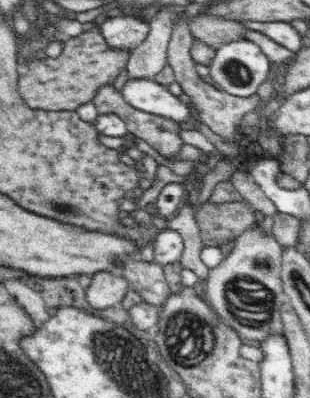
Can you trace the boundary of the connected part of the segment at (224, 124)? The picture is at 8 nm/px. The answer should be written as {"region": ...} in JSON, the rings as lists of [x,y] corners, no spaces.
{"region":[[[180,17],[175,20],[172,27],[171,41],[168,47],[167,63],[172,66],[175,81],[181,85],[183,93],[186,93],[190,97],[190,104],[196,110],[200,121],[208,126],[214,133],[230,139],[230,137],[236,137],[239,133],[239,127],[243,120],[243,117],[260,105],[260,96],[254,93],[254,95],[248,97],[236,97],[225,92],[222,88],[212,86],[204,82],[200,75],[196,72],[196,66],[194,60],[191,57],[191,48],[196,41],[191,36],[189,30],[188,19]]]}

